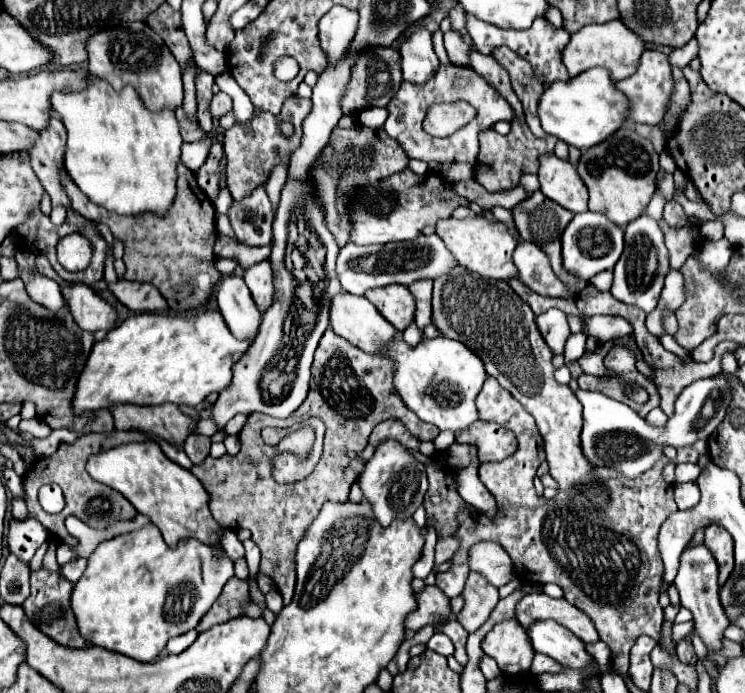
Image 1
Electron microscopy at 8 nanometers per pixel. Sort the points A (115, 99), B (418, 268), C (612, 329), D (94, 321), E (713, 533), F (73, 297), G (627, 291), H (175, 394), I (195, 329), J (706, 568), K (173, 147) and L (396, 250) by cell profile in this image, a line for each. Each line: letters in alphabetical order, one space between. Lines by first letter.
A K
B L
C
D F
E
G
H I
J

